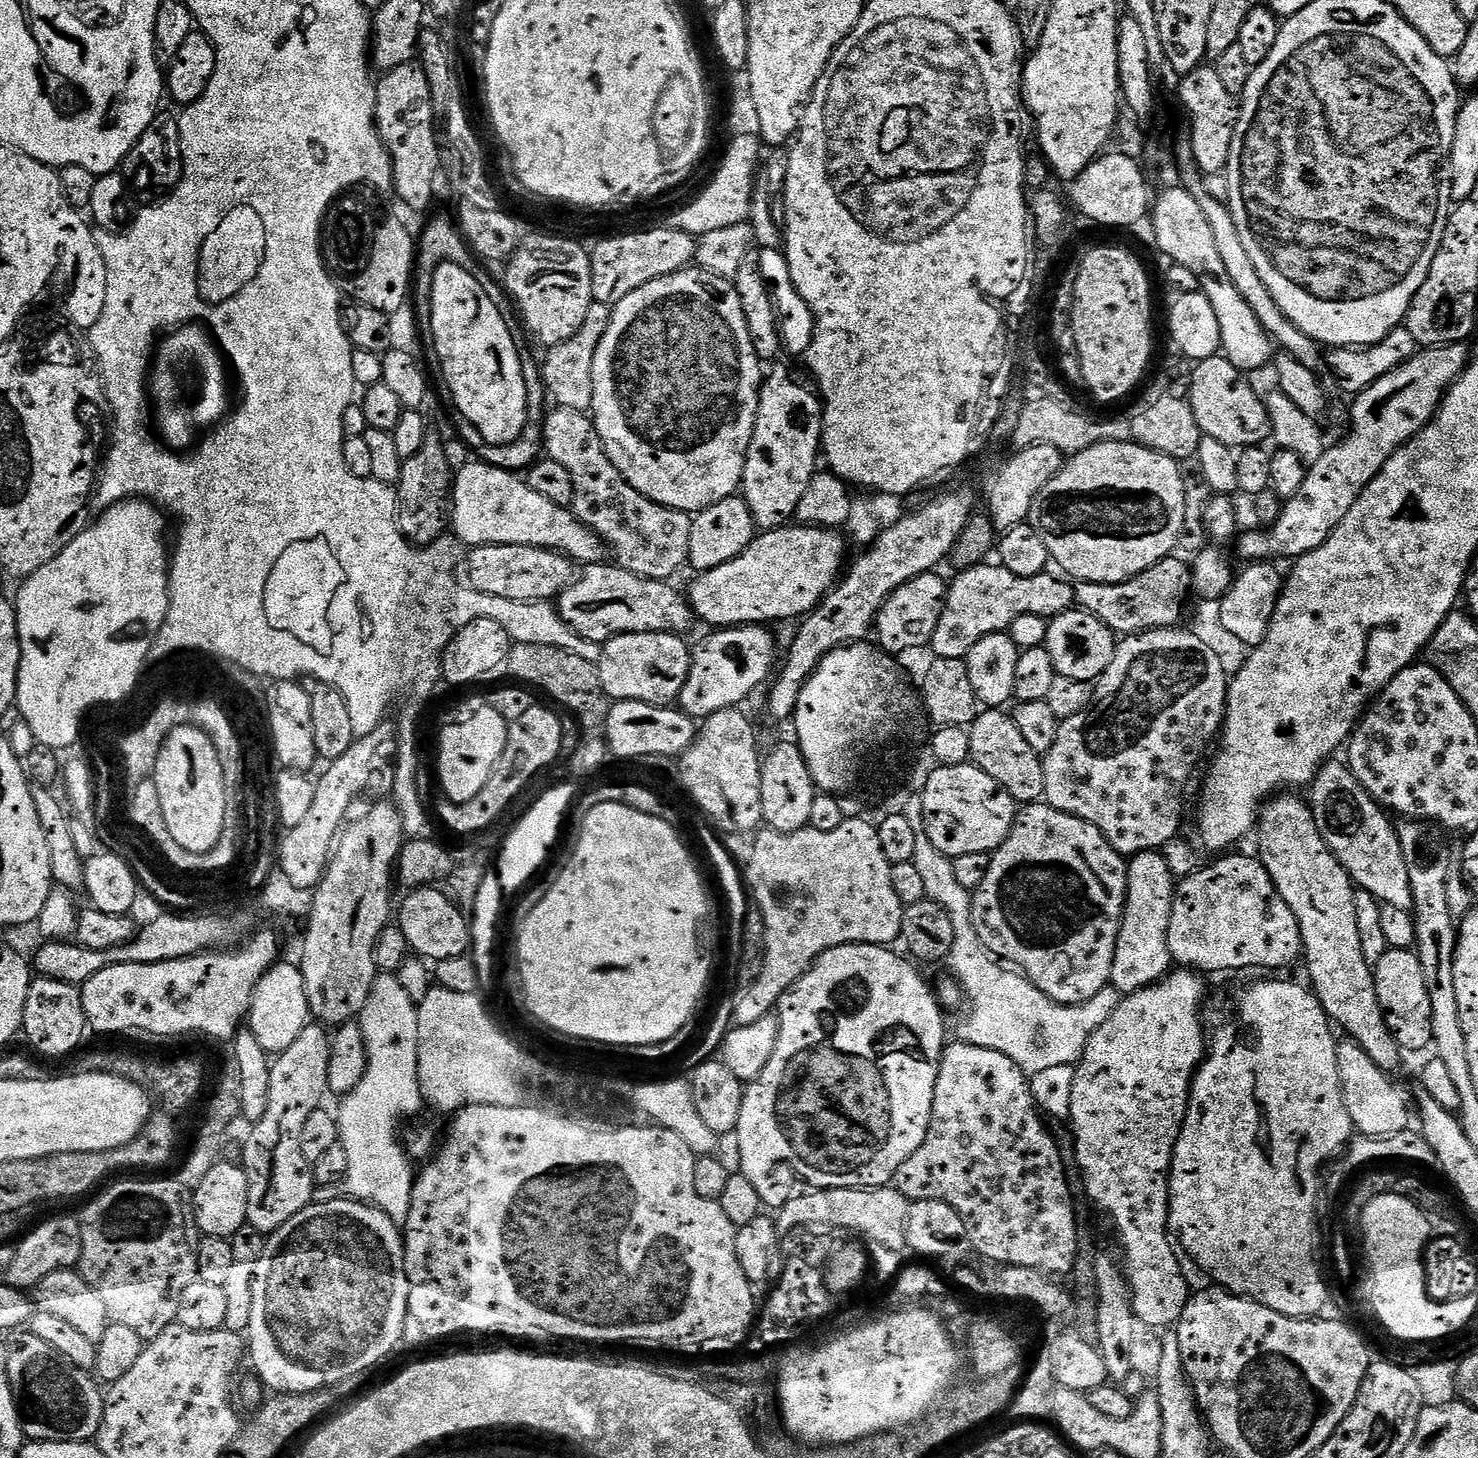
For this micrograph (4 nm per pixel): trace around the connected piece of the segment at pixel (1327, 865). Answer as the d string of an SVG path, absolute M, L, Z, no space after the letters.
M1276 794L1263 801L1258 813L1254 837L1260 843L1258 859L1266 866L1278 894L1294 910L1304 943L1303 963L1308 963L1310 987L1320 1000L1329 1021L1345 1028L1385 1074L1400 1064L1402 1050L1384 1021L1378 1002L1376 977L1362 954L1358 938L1358 920L1354 918L1354 898L1357 889L1348 871L1326 846L1312 817L1311 807L1296 794Z

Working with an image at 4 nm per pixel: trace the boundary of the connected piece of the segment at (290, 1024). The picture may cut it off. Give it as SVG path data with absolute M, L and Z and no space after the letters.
M277 962L271 970L262 974L246 1017L246 1028L253 1032L259 1046L268 1054L285 1052L310 1022L306 986L300 969L295 963L284 963Z

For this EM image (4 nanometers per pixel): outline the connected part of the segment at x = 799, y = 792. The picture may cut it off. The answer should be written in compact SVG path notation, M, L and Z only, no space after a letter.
M789 742L772 748L763 757L762 774L762 820L773 832L797 832L808 827L810 809L818 795L816 783L810 778L806 758L802 758L799 744Z

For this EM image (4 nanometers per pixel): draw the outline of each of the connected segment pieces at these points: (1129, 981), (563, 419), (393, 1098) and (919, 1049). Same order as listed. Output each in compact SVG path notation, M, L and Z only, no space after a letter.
M1159 851L1140 852L1127 861L1128 893L1124 903L1124 917L1118 930L1114 950L1111 987L1121 994L1137 992L1157 984L1168 975L1174 961L1168 949L1168 927L1174 877Z
M559 406L553 409L544 418L544 452L547 459L560 463L574 482L573 514L599 534L619 567L647 580L671 581L671 576L688 564L693 517L638 494L610 462L588 412Z
M379 973L372 983L370 994L366 998L366 1006L360 1011L358 1023L364 1041L366 1042L366 1074L358 1086L343 1097L340 1112L335 1113L340 1127L340 1144L346 1150L346 1174L344 1181L338 1185L341 1197L350 1200L361 1200L364 1204L373 1204L380 1208L393 1220L403 1226L410 1214L410 1198L412 1197L412 1182L414 1179L413 1161L410 1159L405 1145L396 1135L399 1134L399 1124L416 1116L420 1108L425 1107L424 1096L420 1093L418 1082L418 1005L412 1001L398 983L393 973Z
M843 944L837 948L831 948L819 956L816 963L809 968L808 973L794 987L786 990L786 994L782 994L778 1005L778 1019L780 1021L778 1026L778 1046L774 1046L774 1054L770 1054L770 1062L766 1062L766 1070L762 1070L762 1074L758 1074L758 1078L745 1087L744 1097L742 1098L742 1114L738 1114L738 1126L734 1133L736 1148L740 1151L739 1171L754 1185L754 1190L758 1190L758 1198L765 1209L773 1208L773 1210L779 1210L790 1199L788 1183L792 1180L792 1172L798 1179L805 1180L808 1183L805 1185L812 1190L818 1188L883 1188L891 1185L895 1181L898 1166L902 1166L902 1162L906 1162L906 1158L910 1158L910 1154L914 1154L914 1150L918 1150L918 1146L922 1146L922 1142L926 1138L928 1127L930 1126L930 1118L932 1117L932 1107L934 1106L934 1082L938 1078L940 1055L944 1053L946 1047L946 1039L944 1040L944 1015L946 1015L946 1012L940 1001L936 999L933 985L931 983L928 985L920 977L919 970L921 971L921 969L915 963L905 959L903 955L900 955L901 957L895 956L892 951L891 947L883 944Z

